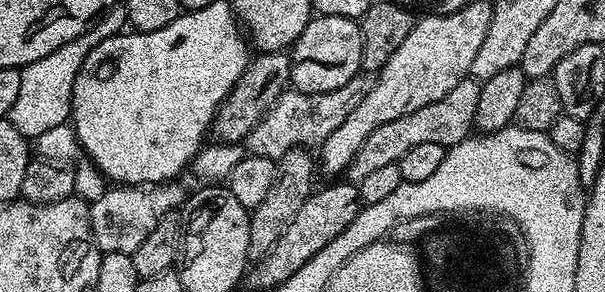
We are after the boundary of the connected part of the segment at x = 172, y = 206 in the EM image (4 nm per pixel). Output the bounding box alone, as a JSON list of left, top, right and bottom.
[88,181,186,254]

